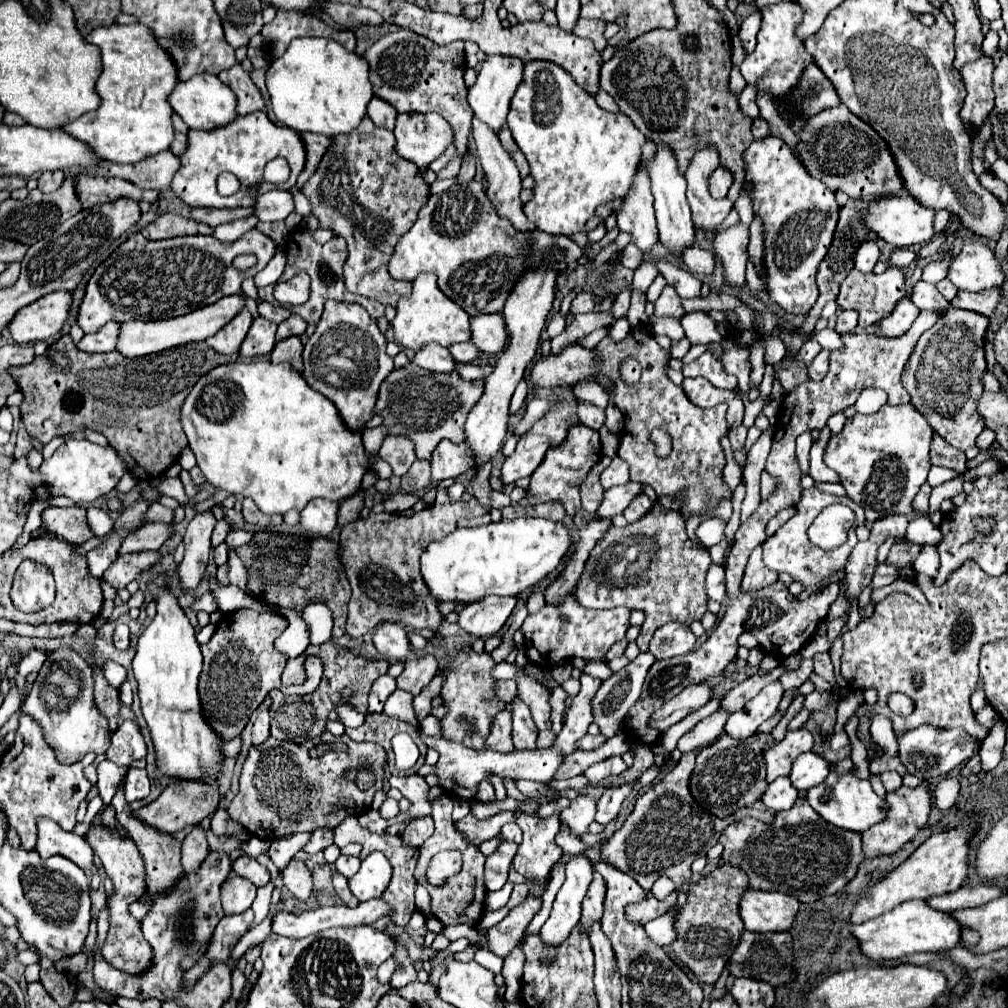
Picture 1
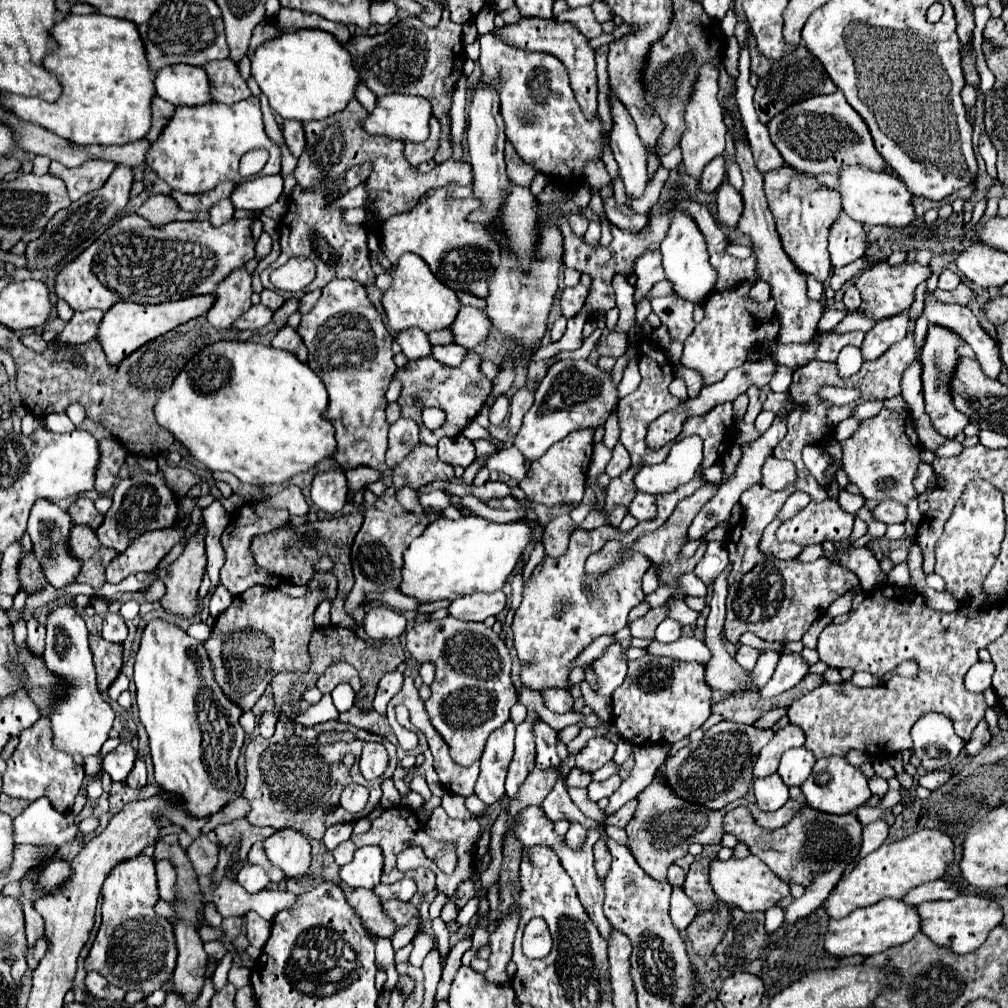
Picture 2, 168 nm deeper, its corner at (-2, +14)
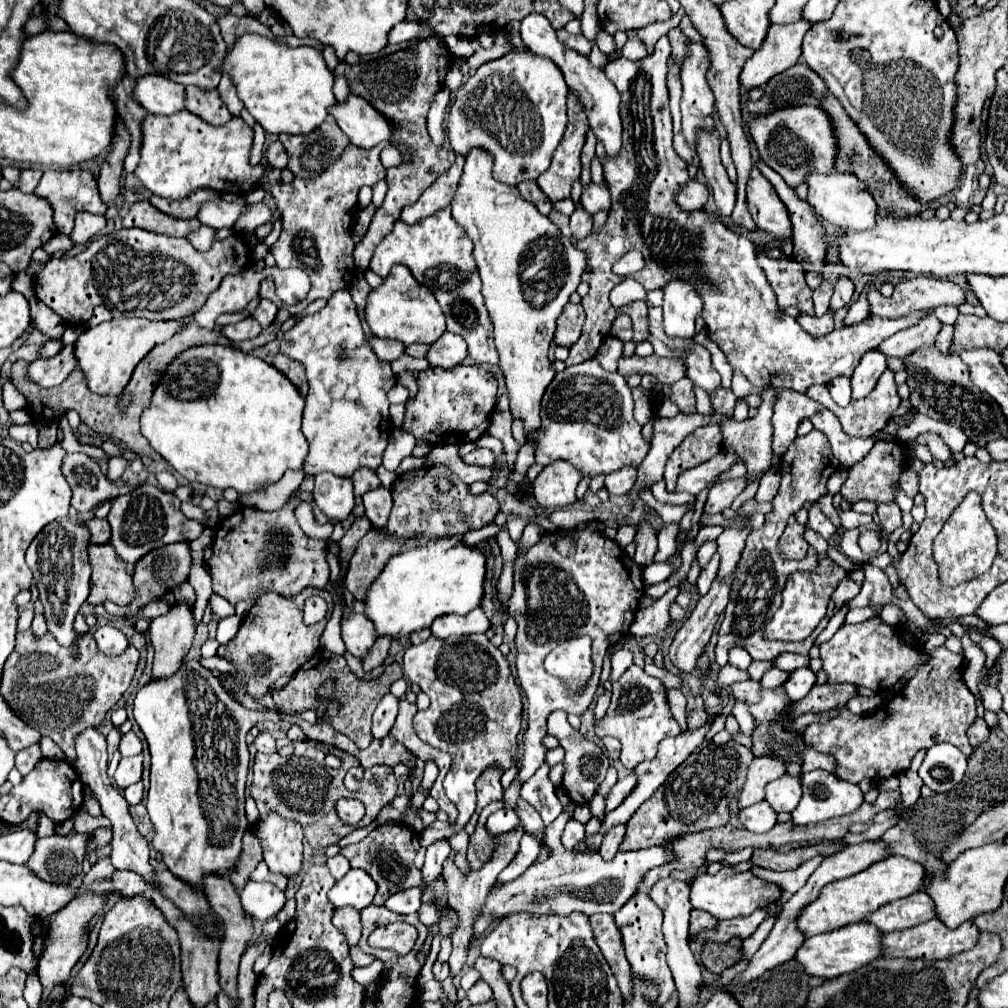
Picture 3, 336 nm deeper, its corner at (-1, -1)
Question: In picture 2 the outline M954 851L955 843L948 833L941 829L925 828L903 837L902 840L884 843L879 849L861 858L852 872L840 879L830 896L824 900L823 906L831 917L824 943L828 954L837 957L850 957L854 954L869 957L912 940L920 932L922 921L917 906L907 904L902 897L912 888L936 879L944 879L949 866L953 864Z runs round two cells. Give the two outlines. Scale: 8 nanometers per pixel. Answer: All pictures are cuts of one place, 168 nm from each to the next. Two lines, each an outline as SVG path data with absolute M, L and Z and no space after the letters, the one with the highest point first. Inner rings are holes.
M921 829L891 844L884 843L874 852L861 858L852 872L838 881L830 896L824 900L824 907L831 919L845 918L859 908L872 906L883 898L902 899L912 888L944 879L949 866L953 864L955 843L948 833L941 829Z
M883 898L872 906L854 910L845 918L831 919L825 936L825 950L837 957L855 955L869 957L879 954L888 948L899 946L912 940L922 925L917 906L907 904L907 901L897 898Z

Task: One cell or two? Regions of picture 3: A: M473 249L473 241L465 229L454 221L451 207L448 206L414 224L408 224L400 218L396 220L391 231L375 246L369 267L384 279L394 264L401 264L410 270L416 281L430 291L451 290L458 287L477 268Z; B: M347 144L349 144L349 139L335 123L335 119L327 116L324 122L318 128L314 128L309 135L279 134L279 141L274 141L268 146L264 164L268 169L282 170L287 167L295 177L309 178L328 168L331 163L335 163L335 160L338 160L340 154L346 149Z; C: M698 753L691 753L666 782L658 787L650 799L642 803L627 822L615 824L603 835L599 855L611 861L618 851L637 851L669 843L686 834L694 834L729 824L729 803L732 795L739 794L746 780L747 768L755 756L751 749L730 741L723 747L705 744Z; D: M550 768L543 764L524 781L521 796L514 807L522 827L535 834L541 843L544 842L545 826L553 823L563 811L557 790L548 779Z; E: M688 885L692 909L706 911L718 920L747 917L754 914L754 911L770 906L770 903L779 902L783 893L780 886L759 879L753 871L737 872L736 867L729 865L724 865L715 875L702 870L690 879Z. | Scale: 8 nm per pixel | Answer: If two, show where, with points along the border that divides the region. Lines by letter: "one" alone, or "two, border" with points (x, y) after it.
A: one
B: two, border (279, 141), (287, 154), (287, 166)
C: two, border (627, 822), (623, 838), (617, 847), (619, 850)
D: two, border (520, 796), (539, 814), (544, 826)
E: one

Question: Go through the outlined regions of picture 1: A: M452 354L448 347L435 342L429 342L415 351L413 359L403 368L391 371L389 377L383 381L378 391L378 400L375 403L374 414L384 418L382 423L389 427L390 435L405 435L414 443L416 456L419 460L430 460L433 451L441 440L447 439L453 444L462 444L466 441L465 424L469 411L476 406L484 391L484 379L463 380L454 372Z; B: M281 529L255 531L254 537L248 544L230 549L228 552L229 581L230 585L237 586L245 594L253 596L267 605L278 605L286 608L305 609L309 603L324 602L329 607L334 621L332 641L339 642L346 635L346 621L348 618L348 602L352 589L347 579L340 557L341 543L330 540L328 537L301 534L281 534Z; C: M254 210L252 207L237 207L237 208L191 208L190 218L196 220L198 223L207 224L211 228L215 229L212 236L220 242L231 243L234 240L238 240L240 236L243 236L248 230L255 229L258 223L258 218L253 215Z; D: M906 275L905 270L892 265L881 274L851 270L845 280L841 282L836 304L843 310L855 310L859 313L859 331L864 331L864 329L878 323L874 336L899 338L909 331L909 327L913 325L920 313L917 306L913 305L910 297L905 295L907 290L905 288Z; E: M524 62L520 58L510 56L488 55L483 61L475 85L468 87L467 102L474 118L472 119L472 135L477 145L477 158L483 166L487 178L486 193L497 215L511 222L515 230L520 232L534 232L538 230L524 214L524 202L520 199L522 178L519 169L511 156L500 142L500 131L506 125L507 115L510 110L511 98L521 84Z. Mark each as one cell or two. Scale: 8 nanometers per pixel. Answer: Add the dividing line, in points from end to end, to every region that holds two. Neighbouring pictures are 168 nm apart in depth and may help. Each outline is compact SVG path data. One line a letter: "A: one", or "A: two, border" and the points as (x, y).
A: two, border (410, 361), (413, 361), (422, 368), (433, 371), (453, 371)
B: two, border (236, 551), (235, 554), (244, 565), (248, 576), (246, 584), (248, 593)
C: two, border (252, 215), (233, 219), (216, 225), (213, 228)
D: two, border (905, 296), (896, 304), (891, 313), (877, 322)
E: two, border (474, 117), (477, 117), (498, 136)

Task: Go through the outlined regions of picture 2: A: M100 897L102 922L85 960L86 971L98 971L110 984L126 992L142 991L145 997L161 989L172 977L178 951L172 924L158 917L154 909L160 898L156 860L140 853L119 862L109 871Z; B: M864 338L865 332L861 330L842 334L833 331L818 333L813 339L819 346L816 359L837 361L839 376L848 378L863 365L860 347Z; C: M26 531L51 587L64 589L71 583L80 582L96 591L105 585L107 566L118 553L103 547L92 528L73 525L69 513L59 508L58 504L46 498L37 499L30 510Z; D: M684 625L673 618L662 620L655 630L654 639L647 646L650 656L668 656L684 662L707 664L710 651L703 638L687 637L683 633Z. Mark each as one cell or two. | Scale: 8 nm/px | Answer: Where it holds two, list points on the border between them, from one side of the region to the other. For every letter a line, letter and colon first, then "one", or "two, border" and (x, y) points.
A: one
B: two, border (859, 347), (847, 344), (838, 353), (837, 361)
C: two, border (72, 524), (67, 533), (66, 550), (79, 565), (78, 571), (73, 578), (74, 581)
D: two, border (683, 634), (674, 642), (664, 643), (654, 639)

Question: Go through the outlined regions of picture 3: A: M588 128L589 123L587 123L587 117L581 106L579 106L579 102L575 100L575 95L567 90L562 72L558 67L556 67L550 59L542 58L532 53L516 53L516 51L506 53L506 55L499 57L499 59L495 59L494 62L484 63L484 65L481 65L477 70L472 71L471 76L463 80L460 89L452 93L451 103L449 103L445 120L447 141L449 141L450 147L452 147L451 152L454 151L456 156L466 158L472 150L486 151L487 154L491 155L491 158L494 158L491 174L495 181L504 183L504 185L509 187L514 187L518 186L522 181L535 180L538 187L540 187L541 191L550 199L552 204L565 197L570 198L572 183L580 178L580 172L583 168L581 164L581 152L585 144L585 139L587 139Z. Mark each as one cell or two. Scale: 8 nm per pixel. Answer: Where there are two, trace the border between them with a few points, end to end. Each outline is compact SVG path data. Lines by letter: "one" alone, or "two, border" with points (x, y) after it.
A: two, border (570, 93), (566, 98), (567, 123), (563, 135), (553, 151), (549, 165), (534, 179)

